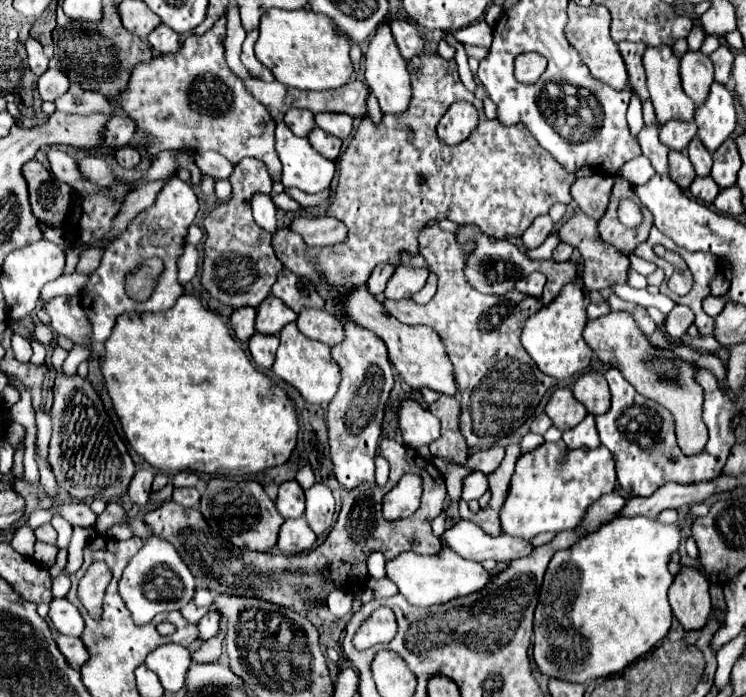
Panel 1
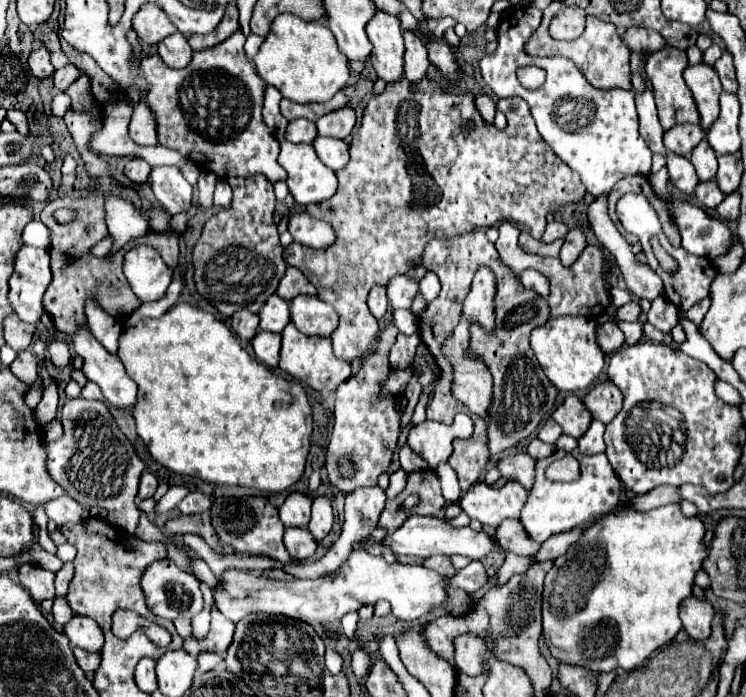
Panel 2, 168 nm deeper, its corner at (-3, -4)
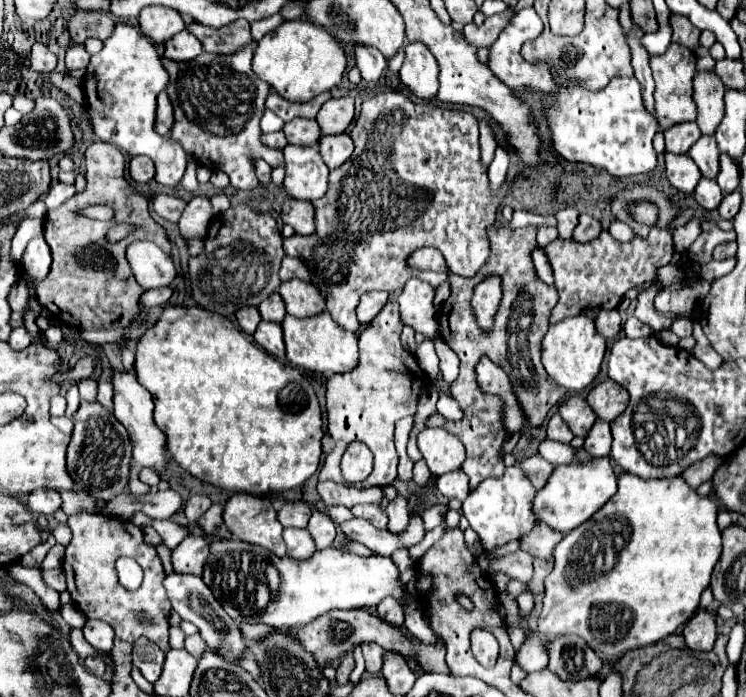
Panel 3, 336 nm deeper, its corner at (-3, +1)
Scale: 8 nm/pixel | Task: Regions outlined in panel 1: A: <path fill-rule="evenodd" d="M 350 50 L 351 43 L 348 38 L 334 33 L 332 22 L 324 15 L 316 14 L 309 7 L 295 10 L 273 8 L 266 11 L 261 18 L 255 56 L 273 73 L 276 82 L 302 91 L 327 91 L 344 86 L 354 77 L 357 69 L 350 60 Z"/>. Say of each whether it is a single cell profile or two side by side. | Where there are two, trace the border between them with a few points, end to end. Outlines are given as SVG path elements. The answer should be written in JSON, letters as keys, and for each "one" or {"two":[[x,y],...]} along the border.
{"A":"one"}

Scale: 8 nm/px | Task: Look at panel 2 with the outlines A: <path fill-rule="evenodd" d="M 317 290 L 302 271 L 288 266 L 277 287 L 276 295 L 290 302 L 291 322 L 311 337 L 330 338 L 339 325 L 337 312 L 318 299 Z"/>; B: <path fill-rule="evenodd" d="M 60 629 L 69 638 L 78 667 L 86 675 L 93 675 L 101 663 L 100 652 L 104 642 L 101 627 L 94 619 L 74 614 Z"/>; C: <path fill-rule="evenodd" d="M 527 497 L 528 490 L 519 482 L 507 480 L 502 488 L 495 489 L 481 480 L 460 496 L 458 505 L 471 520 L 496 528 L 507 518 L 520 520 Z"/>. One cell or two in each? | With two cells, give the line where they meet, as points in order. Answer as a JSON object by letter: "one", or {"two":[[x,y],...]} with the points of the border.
{"A":{"two":[[315,296],[298,294],[289,301]]},"B":{"two":[[71,647],[76,646],[99,654]]},"C":"one"}

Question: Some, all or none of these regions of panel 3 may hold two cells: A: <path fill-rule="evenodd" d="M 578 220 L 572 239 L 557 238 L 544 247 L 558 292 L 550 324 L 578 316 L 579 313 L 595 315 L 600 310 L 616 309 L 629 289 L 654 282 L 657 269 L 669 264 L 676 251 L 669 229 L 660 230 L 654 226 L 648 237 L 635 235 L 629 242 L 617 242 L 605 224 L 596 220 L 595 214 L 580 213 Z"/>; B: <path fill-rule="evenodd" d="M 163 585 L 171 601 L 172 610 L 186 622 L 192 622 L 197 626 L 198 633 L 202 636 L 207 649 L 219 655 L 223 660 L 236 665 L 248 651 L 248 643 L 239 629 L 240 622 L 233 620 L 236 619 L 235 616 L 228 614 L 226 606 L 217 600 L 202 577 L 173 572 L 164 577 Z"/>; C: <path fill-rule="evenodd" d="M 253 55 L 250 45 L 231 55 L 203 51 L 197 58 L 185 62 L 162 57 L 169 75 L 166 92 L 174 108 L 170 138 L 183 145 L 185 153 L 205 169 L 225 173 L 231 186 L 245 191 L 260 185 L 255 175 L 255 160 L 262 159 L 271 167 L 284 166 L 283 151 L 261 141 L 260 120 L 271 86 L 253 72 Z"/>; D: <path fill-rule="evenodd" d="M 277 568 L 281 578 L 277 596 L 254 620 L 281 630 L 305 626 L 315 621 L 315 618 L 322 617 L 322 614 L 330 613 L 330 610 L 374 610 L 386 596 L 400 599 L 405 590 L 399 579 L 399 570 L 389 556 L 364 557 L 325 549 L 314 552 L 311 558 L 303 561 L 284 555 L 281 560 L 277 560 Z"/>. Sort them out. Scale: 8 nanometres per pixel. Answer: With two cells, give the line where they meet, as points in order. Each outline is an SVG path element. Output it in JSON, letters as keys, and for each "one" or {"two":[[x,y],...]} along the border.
{"A":{"two":[[605,228],[597,237],[589,241],[580,242],[571,239]]},"B":"one","C":"one","D":"one"}

